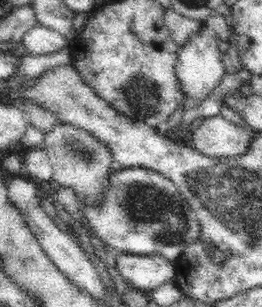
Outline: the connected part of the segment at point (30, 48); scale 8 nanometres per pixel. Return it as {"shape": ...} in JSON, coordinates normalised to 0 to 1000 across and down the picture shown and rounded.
{"shape":[[[153,78],[115,91],[80,134],[92,169],[130,179],[206,176],[252,150],[263,137],[244,117]]]}

